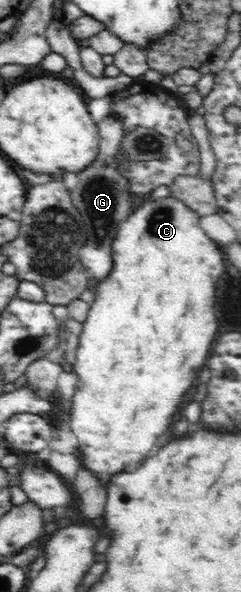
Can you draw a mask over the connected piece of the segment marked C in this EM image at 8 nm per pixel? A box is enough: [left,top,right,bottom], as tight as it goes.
[69,197,225,487]

